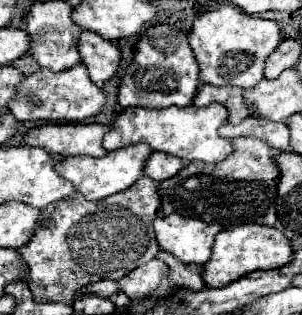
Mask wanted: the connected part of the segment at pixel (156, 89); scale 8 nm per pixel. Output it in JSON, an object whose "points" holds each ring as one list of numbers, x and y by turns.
{"points":[[159,24,151,26,135,46,135,60,123,72,119,84,119,104,129,106,147,106,147,108,167,108,167,106,191,106,197,90,201,86,199,66,195,54,187,42,187,36,181,30]]}

